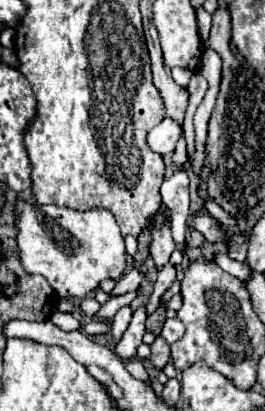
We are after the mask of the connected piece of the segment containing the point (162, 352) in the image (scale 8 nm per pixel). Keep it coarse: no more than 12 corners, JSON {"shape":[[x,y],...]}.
{"shape":[[157,336],[149,362],[161,370],[171,360],[169,344]]}

